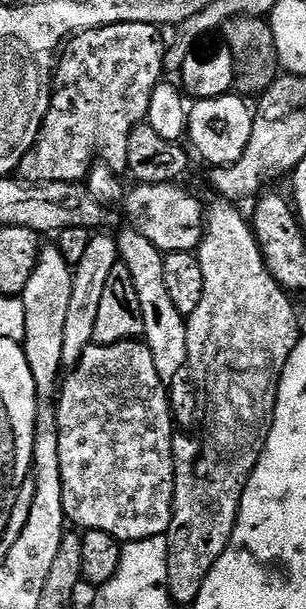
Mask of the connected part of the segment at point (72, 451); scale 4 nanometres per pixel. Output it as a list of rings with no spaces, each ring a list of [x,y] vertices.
[[[135,339],[135,340],[132,340],[132,341],[121,341],[121,342],[120,342],[120,343],[112,343],[112,344],[111,344],[111,345],[95,345],[95,344],[93,344],[93,343],[91,343],[91,344],[90,344],[90,345],[89,345],[89,346],[87,346],[87,348],[86,348],[86,349],[85,349],[85,350],[84,350],[84,352],[83,352],[83,355],[82,355],[82,358],[81,358],[81,359],[79,359],[79,361],[78,361],[78,362],[77,362],[77,363],[75,363],[75,365],[74,365],[74,367],[73,367],[73,368],[71,368],[71,369],[70,369],[70,370],[69,370],[69,372],[67,372],[67,373],[66,373],[66,374],[65,374],[65,377],[64,377],[64,380],[63,380],[63,381],[62,381],[62,382],[61,382],[61,385],[60,385],[60,396],[59,396],[59,397],[58,397],[58,398],[57,398],[57,401],[56,401],[56,402],[57,402],[57,413],[58,413],[58,429],[59,429],[59,457],[60,457],[60,479],[59,479],[59,480],[58,480],[58,482],[57,482],[57,484],[58,484],[58,485],[59,485],[59,486],[60,486],[60,488],[62,488],[62,497],[60,497],[60,503],[61,503],[61,505],[62,505],[62,506],[63,506],[63,507],[64,507],[64,511],[65,511],[65,512],[66,512],[66,520],[67,520],[67,522],[69,522],[69,524],[70,524],[70,525],[71,525],[71,526],[73,526],[73,524],[74,524],[74,525],[79,525],[79,527],[80,527],[80,528],[81,528],[81,529],[80,529],[80,530],[82,530],[82,531],[87,531],[87,530],[90,530],[90,529],[95,529],[95,530],[96,530],[96,531],[102,531],[102,532],[104,532],[104,533],[106,533],[106,535],[107,535],[107,538],[110,538],[110,539],[113,539],[113,540],[114,540],[114,537],[115,537],[115,539],[116,539],[116,540],[118,540],[118,543],[125,543],[125,542],[127,542],[127,541],[139,541],[139,540],[140,540],[140,539],[148,539],[148,538],[149,538],[149,537],[160,537],[160,536],[163,536],[163,535],[165,535],[165,534],[167,534],[167,533],[169,533],[169,531],[170,531],[170,519],[171,519],[171,518],[173,518],[173,517],[174,517],[174,497],[175,497],[175,459],[174,459],[174,434],[175,434],[175,432],[176,432],[176,426],[174,426],[174,423],[173,423],[173,421],[172,421],[172,411],[173,411],[173,415],[174,415],[174,409],[173,409],[173,406],[172,406],[172,409],[171,409],[171,407],[170,407],[170,397],[169,397],[169,395],[168,395],[168,394],[166,394],[166,393],[169,393],[169,392],[168,392],[168,386],[167,386],[167,385],[166,385],[166,384],[164,384],[164,383],[163,383],[163,381],[162,381],[162,380],[161,380],[161,379],[160,379],[160,375],[159,375],[159,374],[158,374],[158,372],[157,372],[157,371],[156,371],[156,359],[152,359],[152,351],[151,351],[151,350],[150,350],[150,348],[148,348],[148,347],[147,347],[147,346],[146,346],[146,342],[145,342],[145,340],[142,340],[142,339]]]

